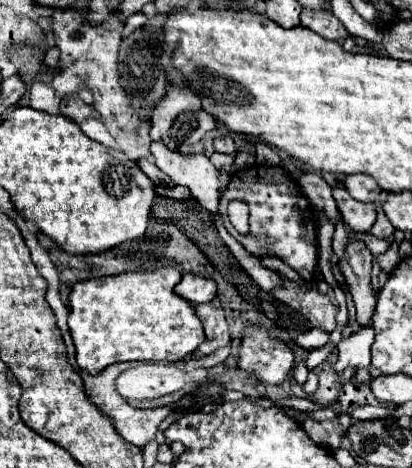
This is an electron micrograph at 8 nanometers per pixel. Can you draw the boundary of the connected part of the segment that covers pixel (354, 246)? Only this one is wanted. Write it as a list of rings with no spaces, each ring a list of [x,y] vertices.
[[[351,237],[345,245],[345,257],[339,261],[345,285],[355,301],[357,321],[361,325],[369,325],[369,317],[375,313],[377,303],[377,295],[371,289],[371,259],[373,257],[367,245]]]

